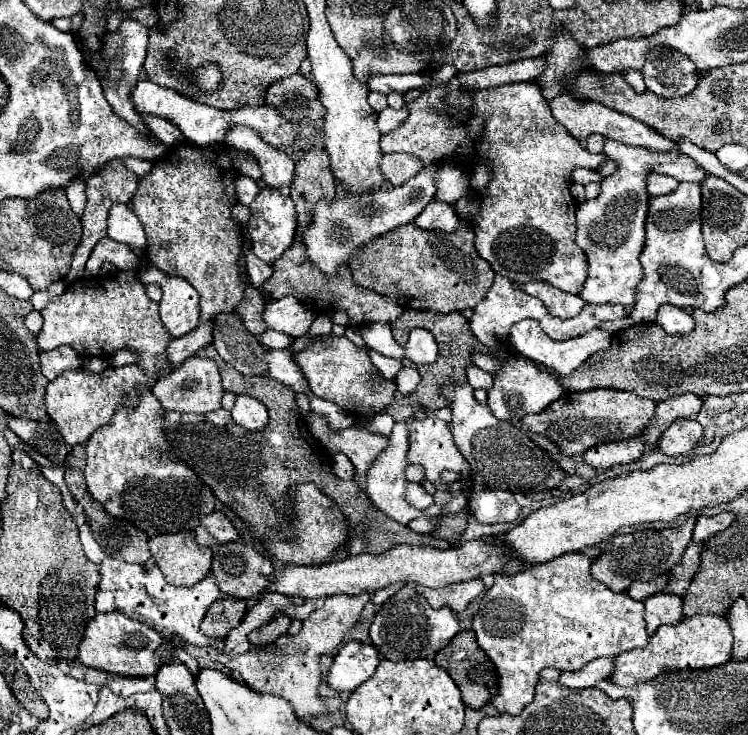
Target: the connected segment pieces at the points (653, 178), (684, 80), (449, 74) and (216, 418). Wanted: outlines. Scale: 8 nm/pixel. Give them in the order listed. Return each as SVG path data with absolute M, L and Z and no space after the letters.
M648 175L646 179L646 189L650 193L650 197L658 197L658 195L668 195L672 193L676 187L678 187L678 181L674 177L668 177L668 175Z
M652 49L642 69L647 89L660 97L682 97L694 90L700 71L684 53L668 53L668 49Z
M442 65L432 77L434 77L436 81L440 81L440 83L448 83L454 75L456 75L456 67L454 67L454 65Z
M226 409L212 411L212 413L208 413L208 415L206 415L206 419L208 419L210 423L214 423L214 425L228 425L228 423L232 421L232 417L230 417L230 413L228 413Z

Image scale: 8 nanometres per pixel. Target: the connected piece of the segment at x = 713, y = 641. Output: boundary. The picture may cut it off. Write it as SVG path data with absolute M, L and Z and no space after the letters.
M698 615L684 617L678 625L662 625L648 639L648 645L642 649L630 649L616 657L616 667L610 679L618 685L636 685L638 681L654 679L662 669L702 669L716 667L730 659L732 649L732 631L724 617Z

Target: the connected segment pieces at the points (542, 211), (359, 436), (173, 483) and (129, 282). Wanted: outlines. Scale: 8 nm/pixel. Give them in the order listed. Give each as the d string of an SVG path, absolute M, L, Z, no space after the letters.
M534 81L508 83L486 91L472 91L474 105L468 111L442 105L442 97L446 93L448 87L430 87L416 101L408 103L410 115L394 131L382 135L382 151L408 151L420 157L424 165L428 165L430 161L448 161L450 157L460 155L462 147L464 163L468 163L470 155L474 163L488 163L488 167L494 171L494 179L480 195L482 211L472 219L476 233L474 245L478 255L486 259L498 275L504 275L510 281L546 281L566 293L580 293L588 277L588 261L574 241L576 201L570 195L570 173L576 168L596 170L606 161L606 157L602 153L594 155L588 149L582 149L580 143L560 123L556 123L548 103L540 93L540 87Z
M312 411L306 415L306 423L310 427L310 433L330 451L330 453L344 453L356 467L358 477L354 481L364 487L364 475L376 455L386 447L388 437L370 433L366 429L358 427L348 427L342 429L340 433L332 433L332 429L326 427L324 417L316 417Z
M140 389L140 401L136 407L128 409L128 405L120 405L116 409L112 421L102 425L86 443L86 485L90 495L104 505L104 509L114 515L132 521L138 529L146 531L150 537L160 533L178 533L178 531L194 531L200 519L216 509L216 497L200 477L188 465L184 465L178 457L170 457L166 433L164 433L164 409L156 401L150 389Z
M122 271L114 277L84 277L74 281L56 301L50 301L42 311L44 327L38 333L38 347L52 351L60 345L70 345L80 357L110 359L120 349L130 349L138 355L138 365L152 381L158 381L164 371L172 371L164 349L172 335L164 329L158 317L158 303L150 301L134 271Z

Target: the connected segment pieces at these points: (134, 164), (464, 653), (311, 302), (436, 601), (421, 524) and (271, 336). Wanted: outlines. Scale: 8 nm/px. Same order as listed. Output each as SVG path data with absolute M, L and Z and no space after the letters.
M126 157L124 159L124 165L130 169L130 173L134 173L138 179L142 179L150 169L152 169L152 163L150 161L144 161L144 159L134 159L134 157Z
M472 629L468 631L460 631L448 647L440 649L434 657L436 665L440 665L442 669L446 669L450 673L450 677L456 681L456 685L462 691L462 701L472 707L472 709L482 709L486 703L490 703L490 699L498 693L498 673L496 667L492 665L490 657L486 653L482 653L480 645L476 643L476 635L472 633Z
M294 241L290 249L284 251L284 255L272 263L272 277L262 285L262 291L272 299L282 297L296 297L298 301L306 303L306 307L316 315L330 315L334 311L344 311L350 317L352 325L368 325L368 323L392 323L400 317L404 309L396 305L396 301L388 301L388 297L380 297L380 293L372 293L370 289L360 289L352 281L352 273L344 269L336 281L328 281L320 269L312 269L308 265L308 257L304 257L304 245L300 241Z
M472 579L472 581L464 581L464 583L454 583L454 585L446 585L446 587L436 587L436 589L428 589L422 585L416 585L416 591L434 607L450 607L452 611L462 611L466 609L472 599L482 591L484 583L482 579Z
M420 517L420 519L414 519L408 527L416 533L432 533L432 529L436 529L436 525L438 525L436 517Z
M268 329L264 333L264 337L260 337L260 343L268 349L288 349L294 343L294 337L286 335L286 333L278 333L274 329Z

